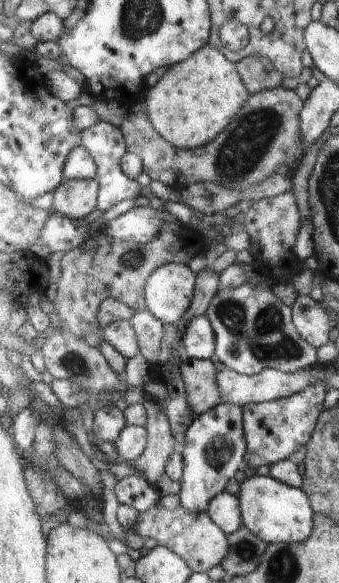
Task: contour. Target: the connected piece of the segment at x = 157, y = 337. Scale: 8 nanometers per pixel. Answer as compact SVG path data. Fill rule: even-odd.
M148 310L135 311L129 323L134 329L139 353L147 360L148 364L158 363L161 349L161 338L164 324Z

